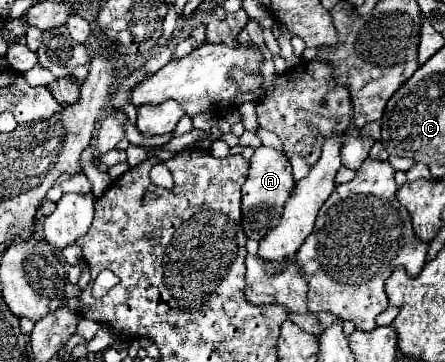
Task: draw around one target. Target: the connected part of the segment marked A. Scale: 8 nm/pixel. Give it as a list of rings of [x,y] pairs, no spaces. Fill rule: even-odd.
[[[267,146],[257,148],[251,158],[247,182],[243,184],[243,208],[241,210],[243,210],[243,230],[247,238],[261,240],[267,236],[271,228],[277,226],[283,214],[285,200],[291,196],[293,188],[295,188],[295,180],[293,180],[291,164],[287,156],[275,148],[267,148]]]

